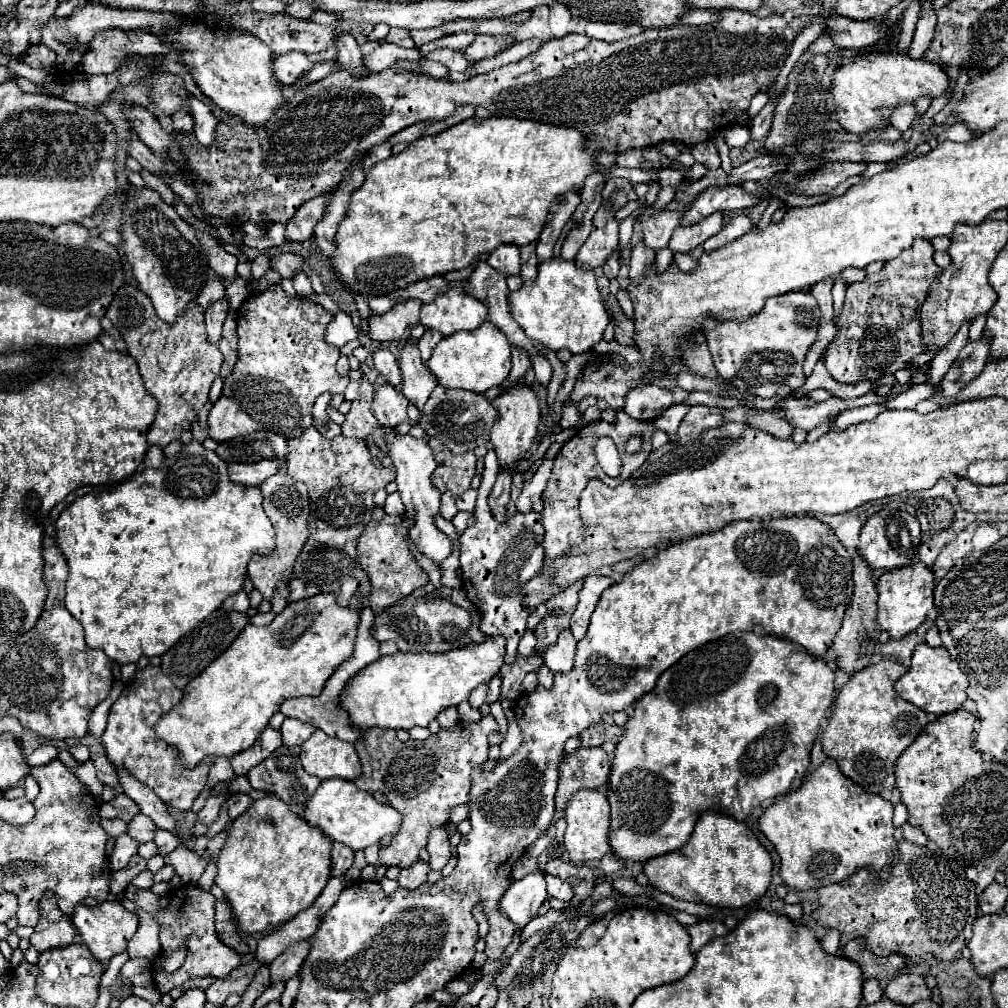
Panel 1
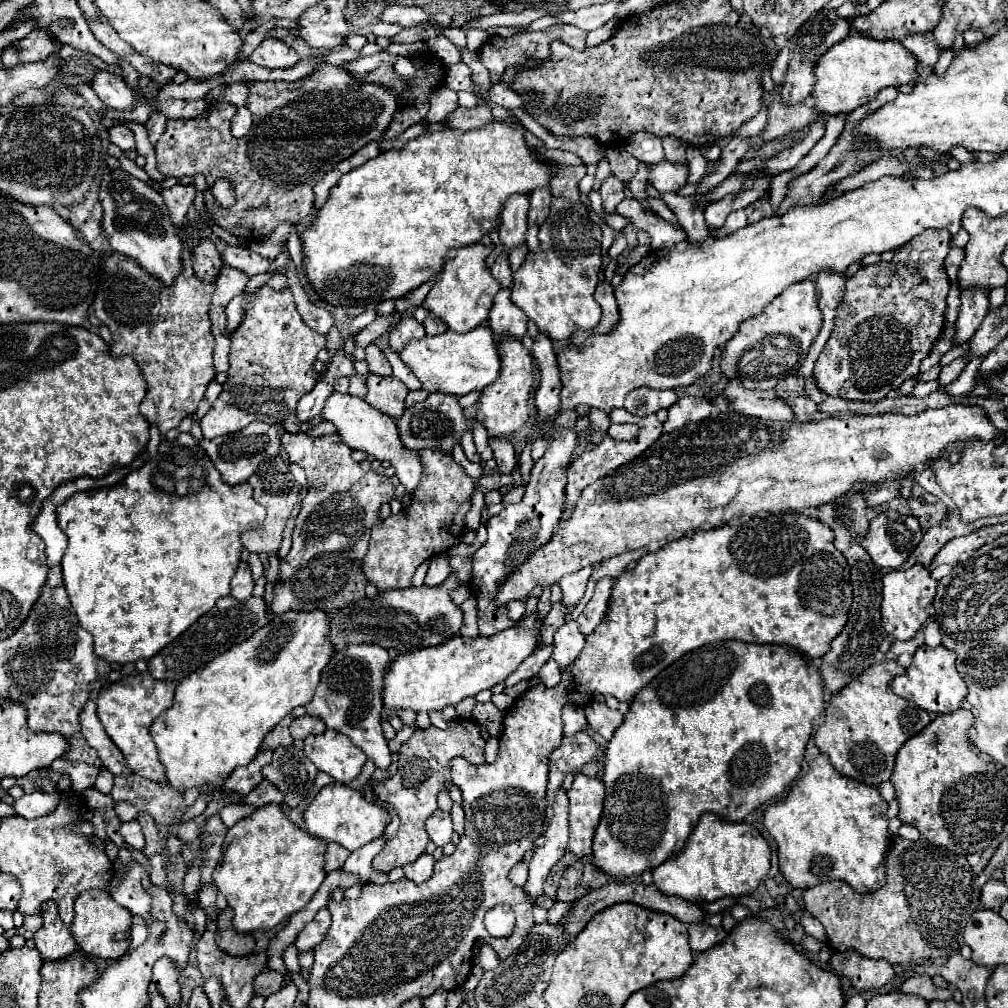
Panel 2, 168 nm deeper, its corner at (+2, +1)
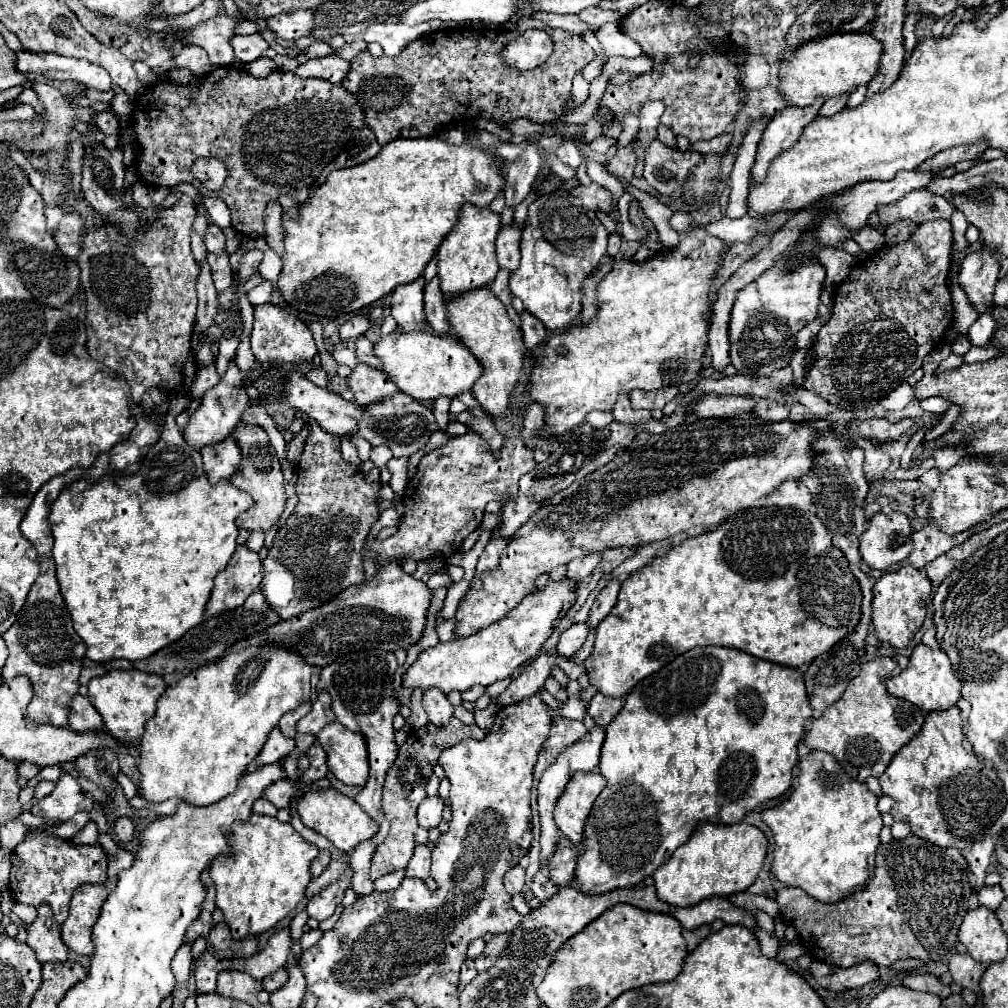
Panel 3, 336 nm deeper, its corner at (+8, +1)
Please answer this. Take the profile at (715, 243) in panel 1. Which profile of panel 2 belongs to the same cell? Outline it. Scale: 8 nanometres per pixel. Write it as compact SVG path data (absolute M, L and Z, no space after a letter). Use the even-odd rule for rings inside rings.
M735 211L735 213L731 213L731 215L727 217L725 225L719 229L719 237L725 235L725 233L733 233L733 231L745 227L745 225L747 225L747 213L745 213L745 211Z

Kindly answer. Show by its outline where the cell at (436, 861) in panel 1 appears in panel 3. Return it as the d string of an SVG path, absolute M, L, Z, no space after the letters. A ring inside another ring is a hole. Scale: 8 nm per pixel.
M435 795L435 797L427 797L419 809L417 809L417 819L419 825L427 831L439 827L439 823L443 821L443 811L445 811L445 803Z

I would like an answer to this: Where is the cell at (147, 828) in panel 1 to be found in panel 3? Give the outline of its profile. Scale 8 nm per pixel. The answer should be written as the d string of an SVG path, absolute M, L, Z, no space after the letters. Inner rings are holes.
M119 817L113 831L115 831L119 843L129 843L135 835L135 827L133 827L133 821L129 817Z

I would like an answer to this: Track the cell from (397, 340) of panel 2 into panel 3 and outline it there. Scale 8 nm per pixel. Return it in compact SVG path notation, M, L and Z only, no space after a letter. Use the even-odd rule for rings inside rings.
M419 277L413 283L395 287L391 295L391 317L397 321L397 327L403 333L417 333L423 329L423 287L425 281Z

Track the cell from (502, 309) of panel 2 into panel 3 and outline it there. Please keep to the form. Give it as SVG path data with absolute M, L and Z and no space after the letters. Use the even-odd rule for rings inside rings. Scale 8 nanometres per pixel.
M501 269L499 273L497 273L497 277L495 277L495 281L491 283L491 291L493 291L493 295L505 305L505 307L509 307L511 305L511 293L509 293L509 285L507 285L507 281L509 281L509 275L507 275L507 271L505 269Z

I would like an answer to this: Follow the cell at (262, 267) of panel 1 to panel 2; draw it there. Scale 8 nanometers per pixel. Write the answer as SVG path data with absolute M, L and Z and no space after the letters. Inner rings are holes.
M223 265L217 281L215 281L215 293L213 293L213 305L227 305L233 297L241 295L249 277L241 273L239 269L233 269L229 265Z

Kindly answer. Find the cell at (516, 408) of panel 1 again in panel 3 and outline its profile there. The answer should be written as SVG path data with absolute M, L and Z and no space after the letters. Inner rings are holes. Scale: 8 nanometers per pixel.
M475 289L465 293L457 301L449 301L449 321L453 325L453 335L457 335L463 343L467 343L469 351L479 359L483 365L483 377L473 385L471 393L479 401L485 413L493 417L501 417L511 403L513 389L519 381L523 361L525 361L525 345L521 329L513 325L507 315L505 305L489 291L489 289Z

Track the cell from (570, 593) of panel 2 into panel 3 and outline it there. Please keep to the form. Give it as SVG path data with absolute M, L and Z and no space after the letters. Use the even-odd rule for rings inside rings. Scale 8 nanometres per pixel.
M591 553L583 559L575 559L567 565L567 579L569 581L583 581L587 575L591 575L591 571L597 567L597 563L601 561L601 553Z

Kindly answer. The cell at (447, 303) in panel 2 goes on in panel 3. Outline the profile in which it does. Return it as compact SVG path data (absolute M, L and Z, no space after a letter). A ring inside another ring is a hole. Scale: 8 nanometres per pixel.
M465 205L455 229L443 239L437 251L437 277L445 301L453 301L473 289L489 287L495 279L499 265L495 259L495 237L501 229L501 217L489 209L481 211L473 205Z

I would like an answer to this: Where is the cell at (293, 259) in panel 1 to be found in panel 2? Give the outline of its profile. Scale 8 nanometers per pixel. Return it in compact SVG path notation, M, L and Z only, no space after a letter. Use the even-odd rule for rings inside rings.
M225 245L221 257L227 265L245 271L249 277L257 275L257 273L267 273L267 269L271 265L269 259L257 255L255 251L245 249L245 247L233 247L233 245Z

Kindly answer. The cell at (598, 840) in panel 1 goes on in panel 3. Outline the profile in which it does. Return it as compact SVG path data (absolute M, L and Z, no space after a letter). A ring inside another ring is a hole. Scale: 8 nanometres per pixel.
M575 773L567 783L563 795L555 805L555 823L561 833L573 843L579 845L583 839L583 827L593 807L593 801L603 791L605 779L601 773Z

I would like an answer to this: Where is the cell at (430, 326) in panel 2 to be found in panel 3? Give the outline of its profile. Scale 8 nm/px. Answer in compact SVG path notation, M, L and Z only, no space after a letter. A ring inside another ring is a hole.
M431 279L427 285L425 285L425 295L423 295L423 301L425 301L425 319L427 319L427 325L439 333L439 335L445 335L445 333L451 333L451 323L447 319L447 305L443 301L443 295L441 295L441 289L439 289L439 279Z

